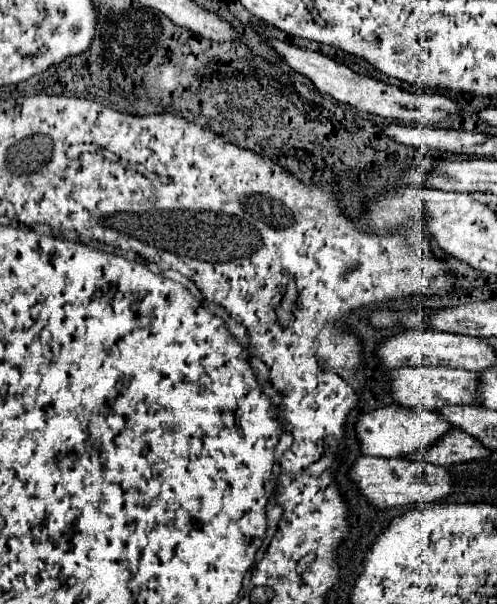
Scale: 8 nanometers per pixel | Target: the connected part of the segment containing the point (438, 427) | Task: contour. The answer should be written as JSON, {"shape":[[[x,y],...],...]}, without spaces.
{"shape":[[[389,405],[365,413],[359,417],[357,437],[361,441],[363,455],[373,457],[407,457],[411,453],[423,453],[433,447],[433,441],[439,441],[447,431],[453,429],[449,419],[445,419],[439,411],[431,409],[405,409],[401,405]]]}

